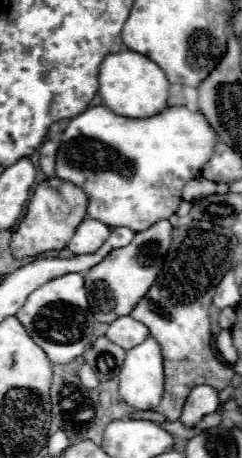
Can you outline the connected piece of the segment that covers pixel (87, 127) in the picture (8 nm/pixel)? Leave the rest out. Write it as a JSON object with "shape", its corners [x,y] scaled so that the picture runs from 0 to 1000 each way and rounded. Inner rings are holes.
{"shape":[[[397,229],[289,260],[256,290],[231,343],[231,386],[298,395],[355,417],[372,434],[364,474],[413,478],[446,496],[529,496],[570,509],[727,465],[752,443],[752,408],[826,382],[851,352],[884,338],[893,312],[901,295],[860,260],[826,242],[785,242],[760,229],[686,234],[678,242],[595,260],[504,255],[438,229]]]}

